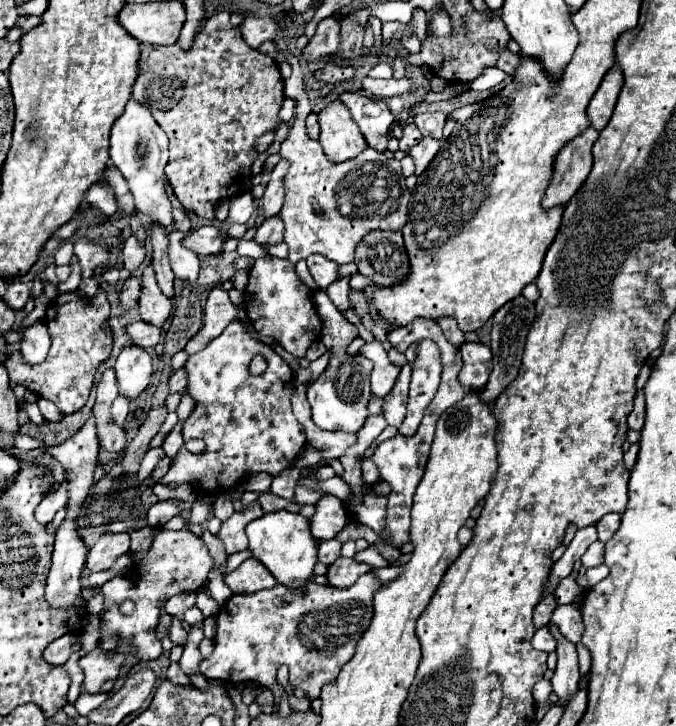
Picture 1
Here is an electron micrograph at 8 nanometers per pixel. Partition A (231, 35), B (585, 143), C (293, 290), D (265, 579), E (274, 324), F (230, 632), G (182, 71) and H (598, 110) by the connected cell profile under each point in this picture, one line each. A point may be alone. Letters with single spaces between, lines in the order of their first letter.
A G
B
C E
D
F
H

